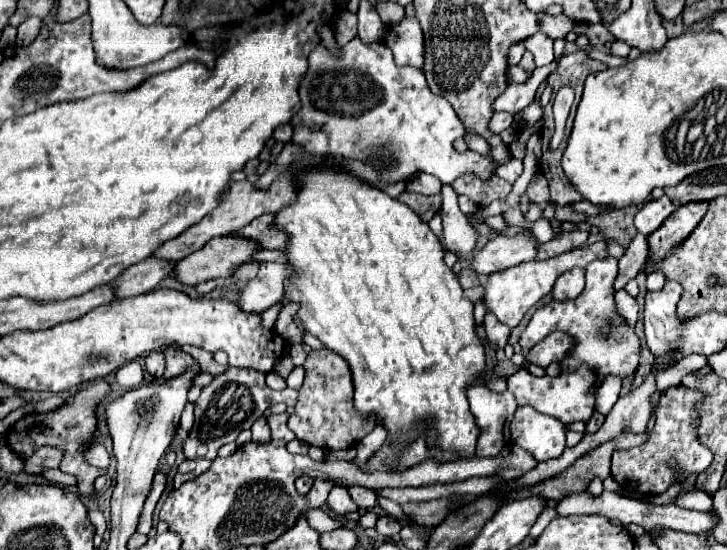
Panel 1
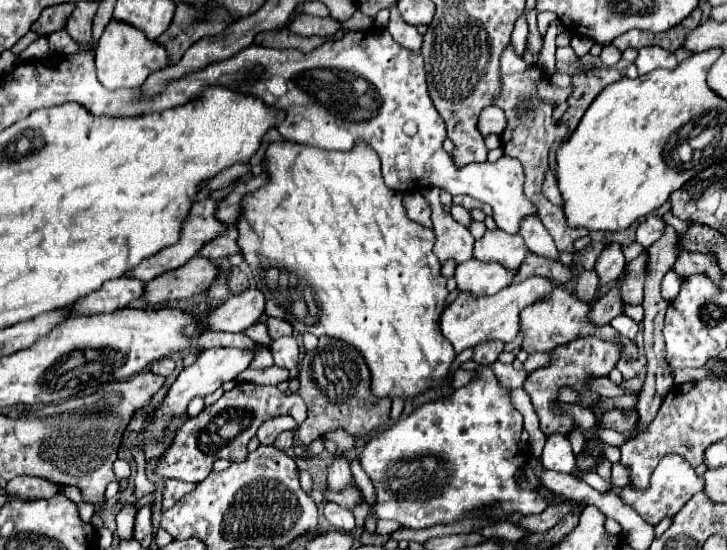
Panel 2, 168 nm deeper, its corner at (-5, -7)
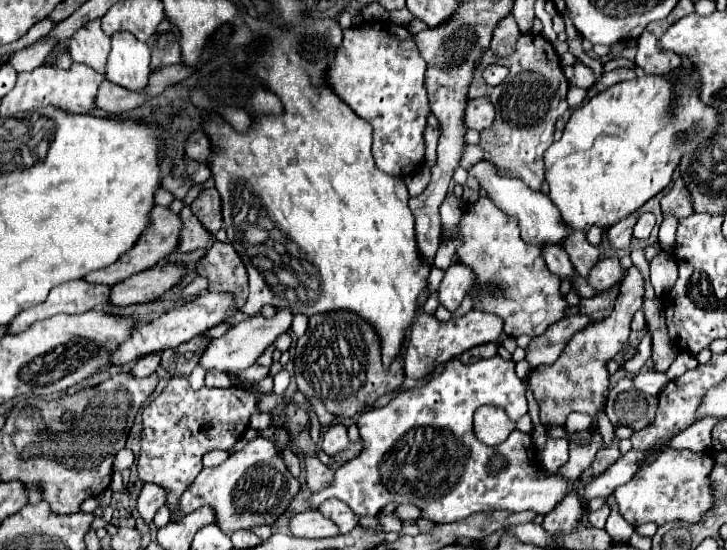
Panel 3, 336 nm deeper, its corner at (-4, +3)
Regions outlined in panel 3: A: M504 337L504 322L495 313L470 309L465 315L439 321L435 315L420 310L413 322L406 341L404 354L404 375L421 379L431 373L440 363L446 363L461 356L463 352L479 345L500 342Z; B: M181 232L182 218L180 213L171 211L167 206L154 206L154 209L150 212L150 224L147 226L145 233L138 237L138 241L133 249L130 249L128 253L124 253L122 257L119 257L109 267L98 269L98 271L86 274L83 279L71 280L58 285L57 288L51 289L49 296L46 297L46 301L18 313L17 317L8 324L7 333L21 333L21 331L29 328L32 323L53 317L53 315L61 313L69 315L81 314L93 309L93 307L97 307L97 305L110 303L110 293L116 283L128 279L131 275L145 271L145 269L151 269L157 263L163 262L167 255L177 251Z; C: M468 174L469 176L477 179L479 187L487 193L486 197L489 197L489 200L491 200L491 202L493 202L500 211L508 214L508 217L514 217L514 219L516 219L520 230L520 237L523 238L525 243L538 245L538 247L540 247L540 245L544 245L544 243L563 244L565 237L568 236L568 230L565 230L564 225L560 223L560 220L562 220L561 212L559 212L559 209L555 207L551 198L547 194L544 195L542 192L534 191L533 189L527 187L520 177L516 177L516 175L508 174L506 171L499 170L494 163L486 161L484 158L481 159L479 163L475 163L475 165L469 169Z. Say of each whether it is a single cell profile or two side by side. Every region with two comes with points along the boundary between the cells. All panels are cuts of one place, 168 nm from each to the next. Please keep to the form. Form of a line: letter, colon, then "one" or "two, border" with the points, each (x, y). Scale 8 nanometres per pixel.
A: one
B: two, border (83, 278), (92, 283), (105, 283), (112, 286)
C: one

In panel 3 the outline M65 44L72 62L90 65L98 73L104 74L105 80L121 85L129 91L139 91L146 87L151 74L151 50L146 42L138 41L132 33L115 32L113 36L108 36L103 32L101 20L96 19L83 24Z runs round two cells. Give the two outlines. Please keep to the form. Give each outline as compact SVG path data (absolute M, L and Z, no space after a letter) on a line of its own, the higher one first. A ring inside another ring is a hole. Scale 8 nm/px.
M100 19L83 24L65 44L72 62L90 65L98 73L105 73L111 41L110 36L103 32Z
M115 32L110 36L110 41L105 80L129 91L145 88L151 74L151 50L146 42L138 41L137 37L128 32Z

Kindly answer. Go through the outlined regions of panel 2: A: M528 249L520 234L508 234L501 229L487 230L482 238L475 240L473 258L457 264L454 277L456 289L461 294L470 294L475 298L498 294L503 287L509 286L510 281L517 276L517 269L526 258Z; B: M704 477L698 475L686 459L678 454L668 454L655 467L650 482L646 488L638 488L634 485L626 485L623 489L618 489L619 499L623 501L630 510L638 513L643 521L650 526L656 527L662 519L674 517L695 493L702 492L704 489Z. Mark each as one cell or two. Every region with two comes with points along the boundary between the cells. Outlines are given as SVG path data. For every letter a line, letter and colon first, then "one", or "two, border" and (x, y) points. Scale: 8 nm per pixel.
A: two, border (473, 258), (483, 262), (497, 262), (506, 269), (516, 270)
B: one

